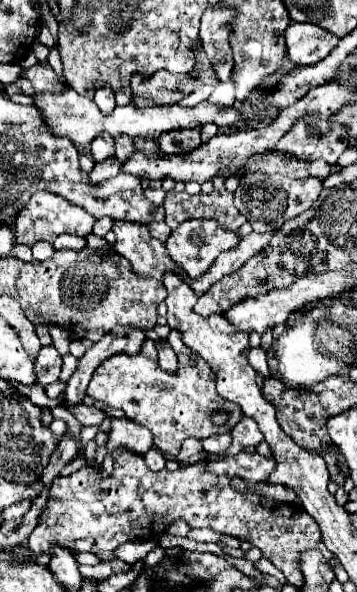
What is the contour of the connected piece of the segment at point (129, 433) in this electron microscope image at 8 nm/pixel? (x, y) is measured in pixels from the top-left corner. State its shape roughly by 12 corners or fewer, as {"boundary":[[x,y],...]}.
{"boundary":[[114,419],[108,433],[104,471],[114,470],[118,447],[146,453],[150,431],[130,419]]}

